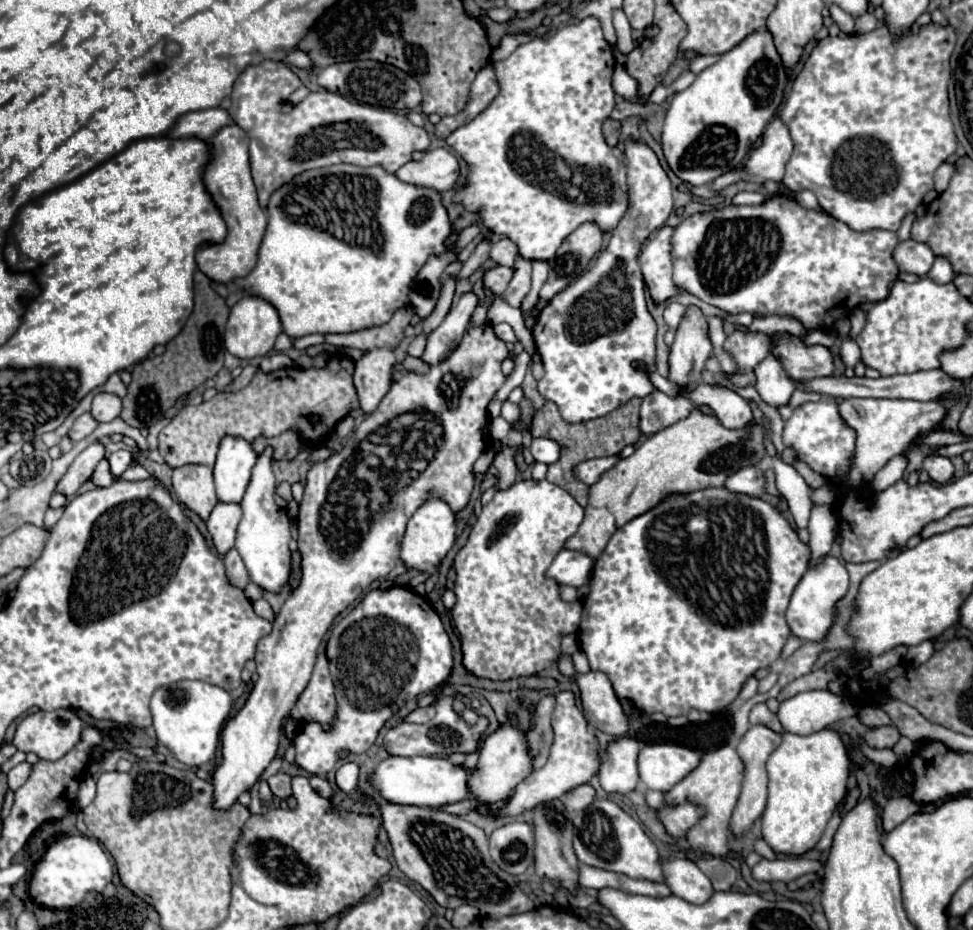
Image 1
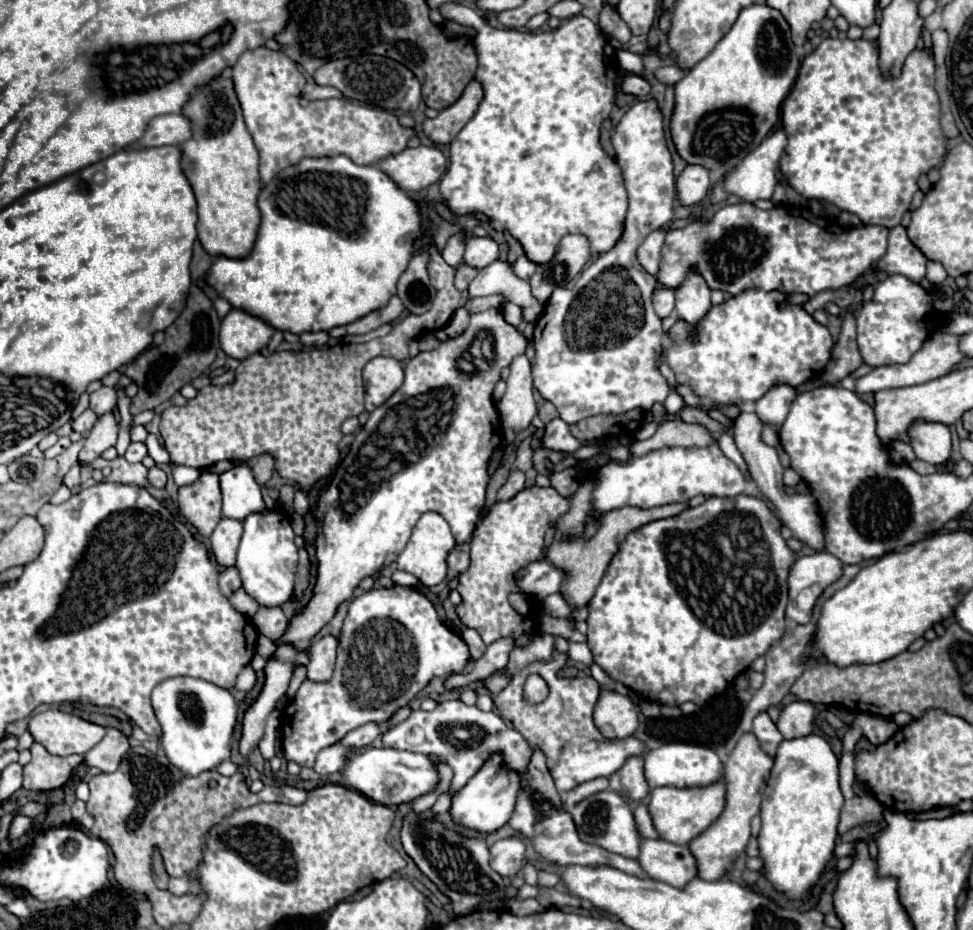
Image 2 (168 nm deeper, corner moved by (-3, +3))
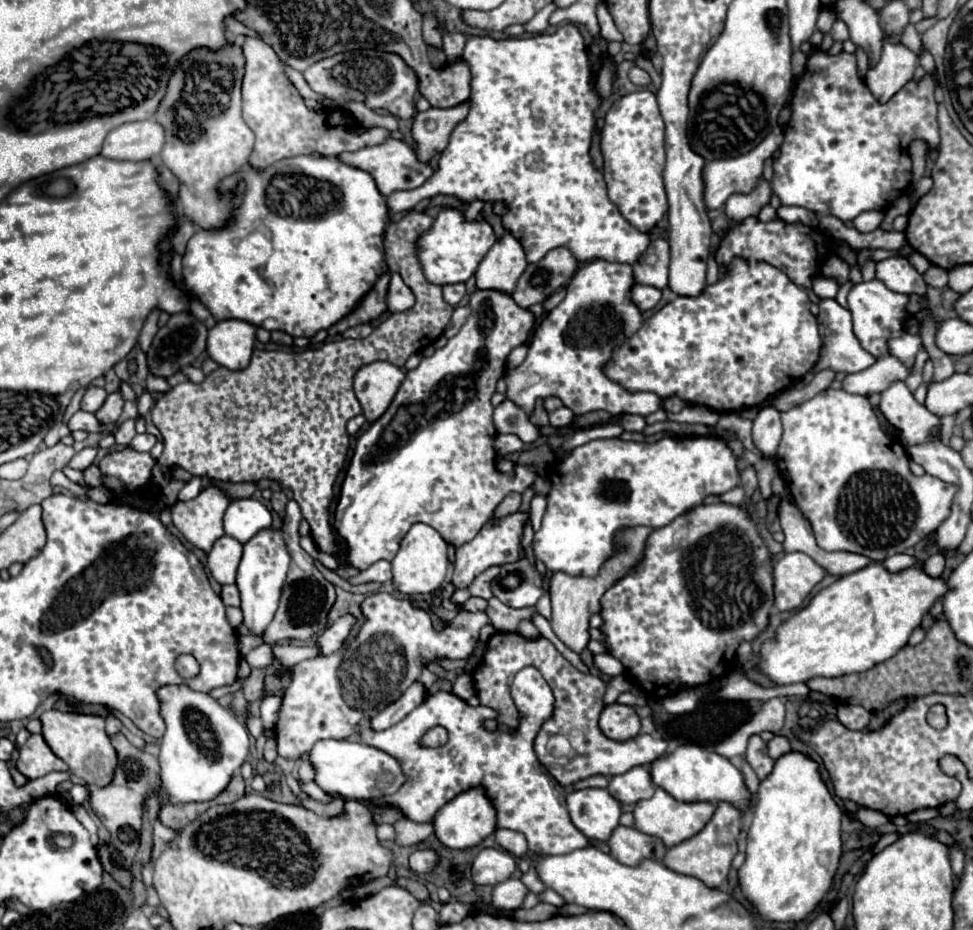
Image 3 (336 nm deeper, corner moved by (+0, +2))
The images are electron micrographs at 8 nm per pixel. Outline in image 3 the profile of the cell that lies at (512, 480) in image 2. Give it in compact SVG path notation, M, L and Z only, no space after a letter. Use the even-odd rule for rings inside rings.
M509 493L495 509L495 519L501 519L501 517L507 517L511 513L517 513L519 511L519 505L521 505L521 495L519 493Z

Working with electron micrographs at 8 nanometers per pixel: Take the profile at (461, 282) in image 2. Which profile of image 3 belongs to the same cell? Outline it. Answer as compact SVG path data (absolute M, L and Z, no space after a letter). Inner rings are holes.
M463 283L443 287L443 299L449 305L459 305L459 301L463 301L463 297L465 297L465 285Z

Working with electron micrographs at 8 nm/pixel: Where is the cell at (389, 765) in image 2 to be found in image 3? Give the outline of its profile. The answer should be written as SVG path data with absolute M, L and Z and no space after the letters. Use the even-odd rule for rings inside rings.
M347 739L317 741L317 745L313 745L313 749L309 751L309 761L315 769L315 783L323 791L337 793L345 799L369 801L373 797L383 797L395 793L405 781L399 763L391 755L365 743L355 743Z

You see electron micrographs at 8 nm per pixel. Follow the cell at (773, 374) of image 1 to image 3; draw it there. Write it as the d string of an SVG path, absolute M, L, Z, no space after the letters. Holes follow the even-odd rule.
M765 407L753 419L753 443L765 459L773 461L777 445L781 441L781 413L773 407Z

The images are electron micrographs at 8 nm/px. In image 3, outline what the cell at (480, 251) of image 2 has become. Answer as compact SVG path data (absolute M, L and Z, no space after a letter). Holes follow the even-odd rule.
M441 209L433 225L417 239L417 259L425 279L435 285L465 283L475 275L481 259L493 247L495 239L493 227L487 221L465 221L459 209Z

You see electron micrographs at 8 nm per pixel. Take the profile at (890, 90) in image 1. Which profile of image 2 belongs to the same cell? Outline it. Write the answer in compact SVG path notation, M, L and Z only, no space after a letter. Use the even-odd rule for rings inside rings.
M826 38L818 44L818 48L812 50L812 54L808 54L800 66L800 74L796 78L796 84L792 88L792 92L788 94L788 98L782 104L782 130L788 136L788 146L780 158L780 170L786 176L788 184L802 194L804 198L814 198L814 200L826 200L834 206L838 206L840 210L852 212L856 214L862 224L880 224L886 228L894 228L900 224L904 212L910 208L912 196L918 192L918 178L922 174L928 174L934 166L940 166L946 150L948 150L948 138L942 132L940 126L940 100L938 94L934 90L934 58L932 54L924 48L924 50L912 50L908 60L904 62L902 74L900 76L884 76L884 72L880 72L878 66L878 40L850 40L850 38Z

